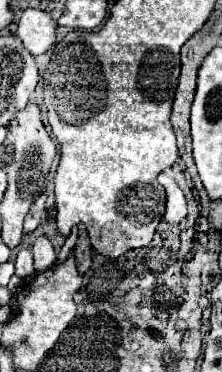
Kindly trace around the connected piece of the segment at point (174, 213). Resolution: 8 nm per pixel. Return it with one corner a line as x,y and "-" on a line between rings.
161,172
159,174
159,184
167,190
167,210
165,210
165,220
169,224
179,224
185,216
187,216
187,200
185,200
185,194
183,190
177,186
177,182

